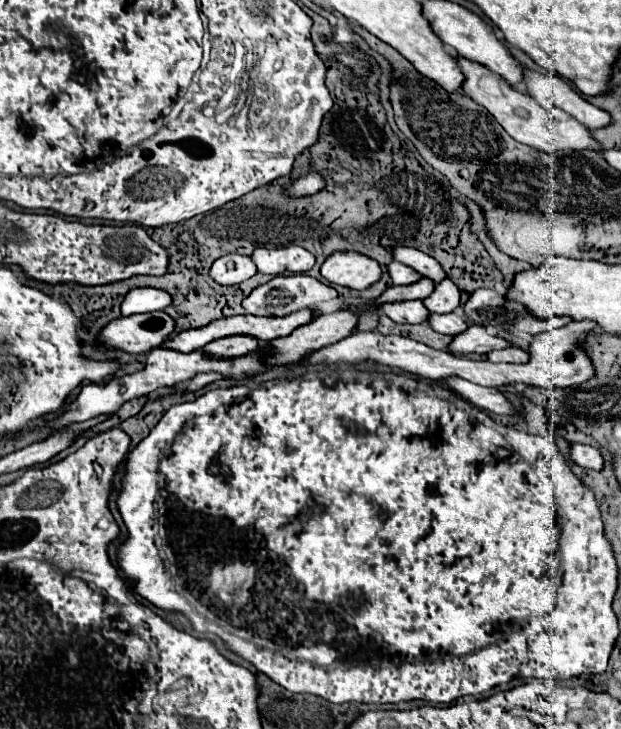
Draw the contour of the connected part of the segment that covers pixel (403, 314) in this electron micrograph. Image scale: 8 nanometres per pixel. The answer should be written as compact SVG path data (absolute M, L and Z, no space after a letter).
M410 300L410 302L384 302L380 304L380 310L392 318L394 322L408 322L408 324L420 324L428 320L428 310L422 304L422 300Z

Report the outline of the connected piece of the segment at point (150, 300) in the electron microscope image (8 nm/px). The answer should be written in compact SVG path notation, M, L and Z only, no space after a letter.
M152 286L134 288L134 290L130 290L130 294L126 294L126 298L122 302L122 314L130 316L130 314L138 314L138 312L164 310L170 304L172 304L172 298L162 288L152 288Z

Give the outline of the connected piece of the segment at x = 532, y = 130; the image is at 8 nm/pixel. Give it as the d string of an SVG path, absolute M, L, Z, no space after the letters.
M456 56L458 66L464 74L464 82L462 82L462 90L478 104L482 104L500 124L502 128L518 142L528 144L532 148L544 150L544 152L558 152L562 148L570 148L570 150L584 150L584 148L594 148L600 150L598 144L594 142L594 138L590 136L588 128L584 128L576 118L572 118L570 114L558 110L558 108L542 108L530 94L524 94L520 90L514 90L514 86L510 86L504 78L498 78L498 74L494 74L492 70L486 70L486 66L478 64L478 62L470 62L462 56Z

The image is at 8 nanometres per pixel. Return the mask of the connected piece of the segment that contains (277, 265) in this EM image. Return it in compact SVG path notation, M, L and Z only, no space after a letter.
M258 246L252 256L250 256L262 274L278 276L284 272L308 272L314 266L314 254L300 246L286 246L286 248L276 248L268 250Z

